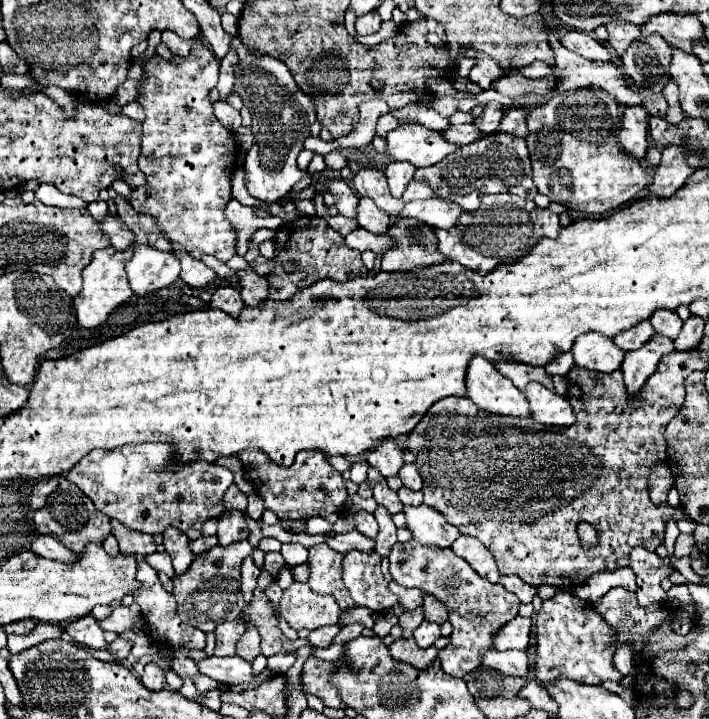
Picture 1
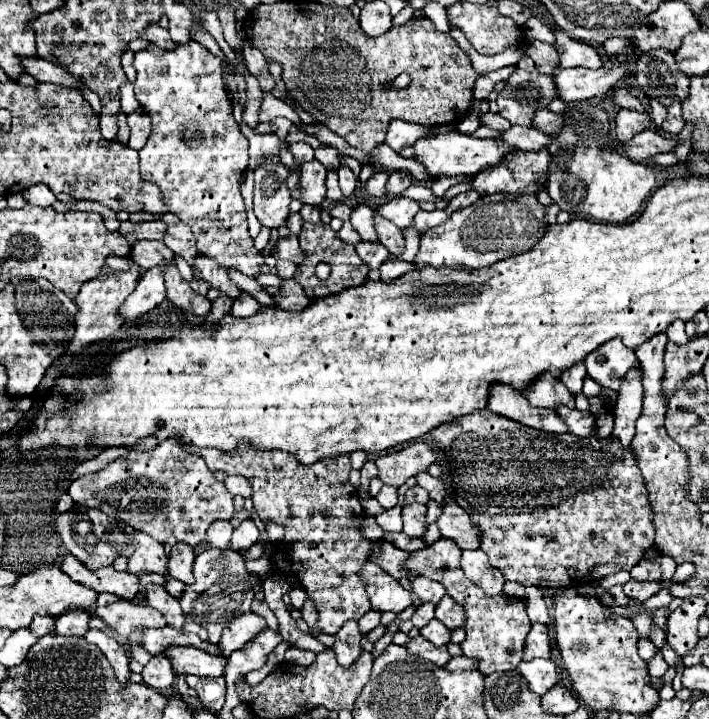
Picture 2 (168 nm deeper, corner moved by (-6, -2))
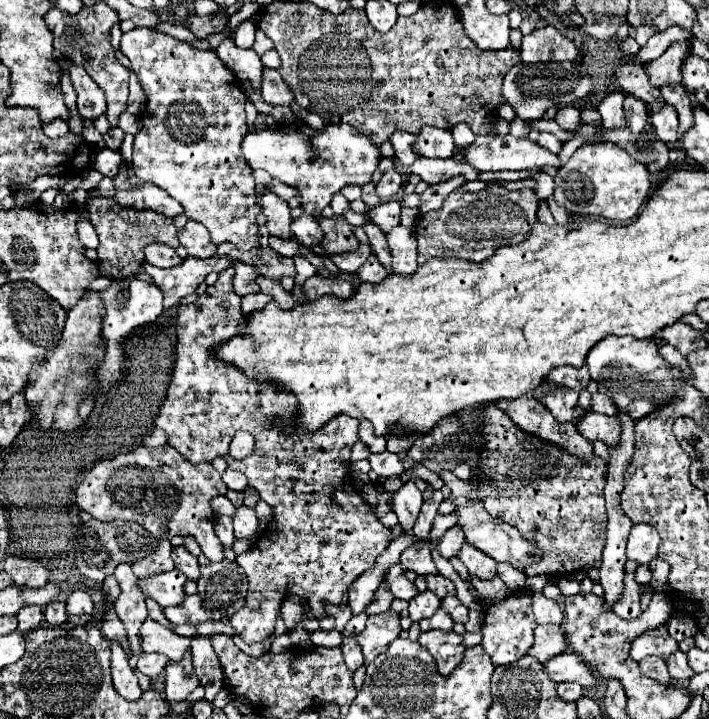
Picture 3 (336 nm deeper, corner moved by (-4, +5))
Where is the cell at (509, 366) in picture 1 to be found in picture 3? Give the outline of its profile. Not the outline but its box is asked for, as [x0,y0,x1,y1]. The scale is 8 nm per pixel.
[539,387,585,423]

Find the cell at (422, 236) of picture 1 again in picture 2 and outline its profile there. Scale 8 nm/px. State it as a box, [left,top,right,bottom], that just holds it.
[379,258,415,282]

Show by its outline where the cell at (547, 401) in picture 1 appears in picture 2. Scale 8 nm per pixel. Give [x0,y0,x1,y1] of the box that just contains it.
[557,406,595,438]

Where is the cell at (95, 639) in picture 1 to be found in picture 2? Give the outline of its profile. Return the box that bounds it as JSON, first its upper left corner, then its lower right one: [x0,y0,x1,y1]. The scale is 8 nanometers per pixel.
[85,630,131,684]

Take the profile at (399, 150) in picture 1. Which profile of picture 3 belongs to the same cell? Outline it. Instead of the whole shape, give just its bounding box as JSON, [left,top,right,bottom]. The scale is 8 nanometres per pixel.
[461,135,561,171]

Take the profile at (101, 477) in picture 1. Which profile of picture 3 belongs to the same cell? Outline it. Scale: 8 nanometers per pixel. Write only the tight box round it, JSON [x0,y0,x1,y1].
[75,445,227,561]

